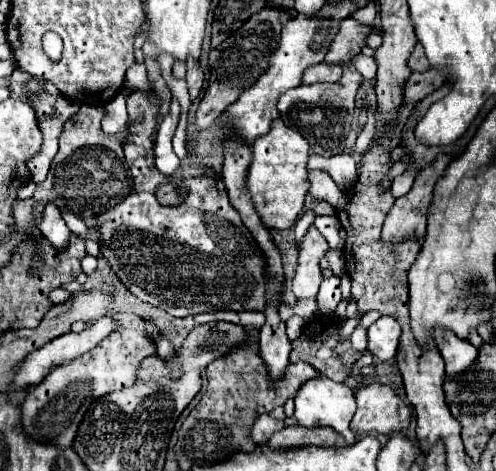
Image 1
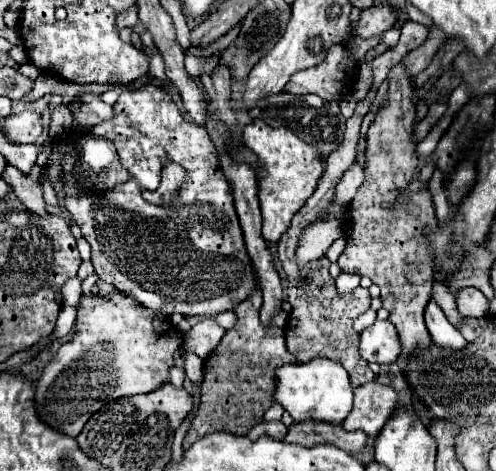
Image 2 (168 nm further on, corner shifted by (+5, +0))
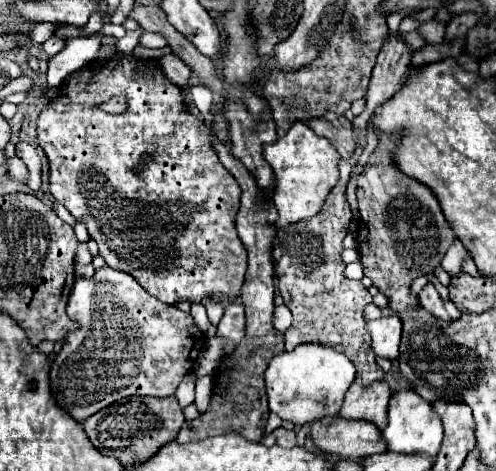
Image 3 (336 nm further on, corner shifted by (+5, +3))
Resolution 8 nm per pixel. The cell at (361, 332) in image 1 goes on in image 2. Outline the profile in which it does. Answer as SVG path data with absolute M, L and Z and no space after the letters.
M367 309L365 313L361 313L357 319L355 319L355 331L357 333L361 333L365 327L369 327L369 325L373 325L375 323L375 319L377 319L377 311L373 311L373 309Z

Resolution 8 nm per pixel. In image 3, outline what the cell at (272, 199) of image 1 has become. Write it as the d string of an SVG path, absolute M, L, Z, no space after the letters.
M295 122L289 132L273 144L267 144L263 150L265 160L275 172L275 188L273 188L273 204L279 212L275 228L285 228L297 220L315 216L329 194L329 188L339 180L337 162L339 154L333 144L325 138L319 138L307 124Z

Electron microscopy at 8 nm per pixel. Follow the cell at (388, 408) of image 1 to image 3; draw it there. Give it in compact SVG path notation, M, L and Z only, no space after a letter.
M377 380L369 386L353 382L345 394L341 416L347 420L367 420L379 430L387 424L387 404L391 398L391 388L385 380Z

